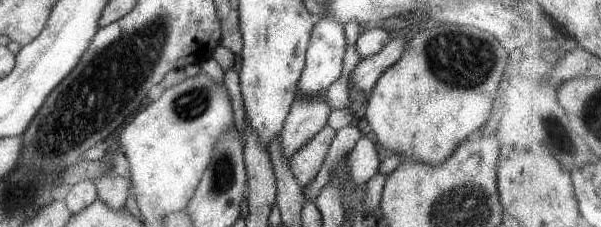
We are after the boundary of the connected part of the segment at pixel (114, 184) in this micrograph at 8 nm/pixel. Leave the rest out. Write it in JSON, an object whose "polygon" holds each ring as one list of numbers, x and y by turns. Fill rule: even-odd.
{"polygon":[[110,164,107,173,101,178,95,179,96,198,104,202,111,210,125,208,125,199,130,194,130,183,114,172,113,164]]}

